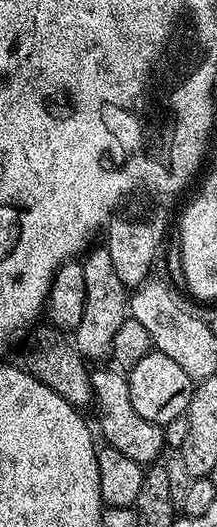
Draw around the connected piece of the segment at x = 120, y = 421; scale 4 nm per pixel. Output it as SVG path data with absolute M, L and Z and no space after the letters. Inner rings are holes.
M97 369L91 370L90 373L90 384L92 385L92 389L94 390L94 398L92 400L93 406L98 406L98 427L97 430L100 432L102 430L102 435L104 438L105 446L111 447L112 449L120 449L120 453L126 454L127 457L132 457L132 461L136 461L137 463L143 464L143 465L150 465L155 462L154 459L157 457L158 454L161 453L161 451L164 451L164 448L166 447L166 442L164 441L164 433L162 432L163 424L161 423L153 423L152 421L144 421L144 417L140 417L140 413L136 413L136 409L132 406L132 397L130 396L130 380L127 378L125 374L119 373L117 370L114 371L97 371Z

